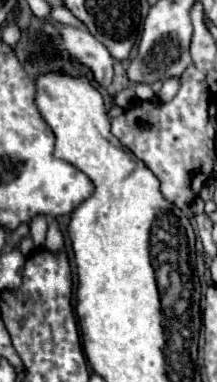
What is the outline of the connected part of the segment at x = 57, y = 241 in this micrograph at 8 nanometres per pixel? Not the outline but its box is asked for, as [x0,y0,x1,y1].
[46,220,64,254]

